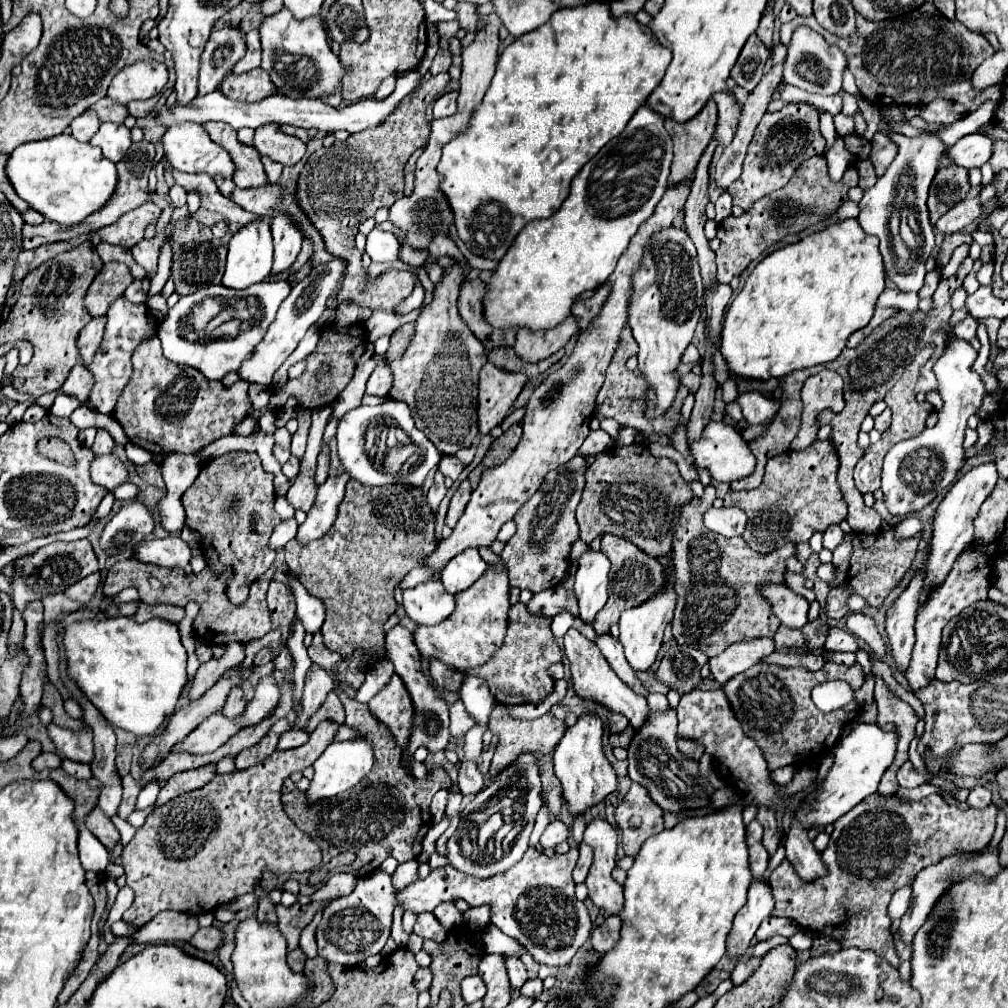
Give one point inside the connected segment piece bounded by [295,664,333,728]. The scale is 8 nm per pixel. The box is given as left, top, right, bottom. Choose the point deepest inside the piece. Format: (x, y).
(318, 684)

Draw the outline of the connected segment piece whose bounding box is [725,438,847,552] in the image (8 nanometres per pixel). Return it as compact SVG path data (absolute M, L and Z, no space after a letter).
M831 438L815 440L809 448L801 452L785 452L785 454L773 456L767 462L767 470L765 470L761 486L747 492L731 490L725 496L725 506L737 506L749 516L743 540L757 552L773 552L785 546L787 542L793 542L793 544L807 542L815 532L825 532L827 526L843 522L847 516L847 502L837 484L837 468L839 468L839 458Z

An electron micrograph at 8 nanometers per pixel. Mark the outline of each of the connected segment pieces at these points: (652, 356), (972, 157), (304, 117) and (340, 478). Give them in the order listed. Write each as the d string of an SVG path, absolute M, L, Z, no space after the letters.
M669 226L653 234L641 266L633 274L633 294L629 298L629 326L639 344L639 370L649 382L647 418L661 416L671 406L679 378L673 376L685 348L689 346L695 326L701 318L703 282L695 246L683 228Z
M983 134L963 136L947 150L949 158L953 158L957 166L963 166L967 170L981 168L991 158L991 152L993 152L993 142Z
M411 70L405 72L397 78L397 88L395 92L385 98L385 100L375 100L375 98L365 98L359 100L355 104L349 104L345 108L333 108L329 104L325 104L323 100L311 100L311 98L287 98L285 94L273 94L269 98L263 98L261 102L237 102L237 100L229 100L221 90L215 90L207 96L197 96L189 106L179 106L175 104L171 110L167 106L163 106L163 110L155 116L157 122L171 126L171 124L179 124L179 122L197 122L197 124L205 124L205 122L225 122L229 126L233 126L235 130L241 128L259 128L265 124L291 124L291 126L301 126L301 128L317 128L317 130L325 130L325 132L335 132L335 130L349 130L349 132L361 132L367 128L375 128L377 124L381 124L391 112L393 108L417 86L421 84L421 76L419 72Z
M341 472L333 478L327 478L327 482L317 490L313 508L307 512L307 520L299 526L299 532L297 532L297 540L301 544L321 538L333 526L337 518L337 508L345 494L345 484L349 480L351 480L349 474Z

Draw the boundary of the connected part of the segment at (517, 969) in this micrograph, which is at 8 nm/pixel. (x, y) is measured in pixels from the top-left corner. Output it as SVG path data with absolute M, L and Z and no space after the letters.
M511 957L505 963L511 987L513 990L521 990L521 986L527 982L527 970L523 962L517 957Z

